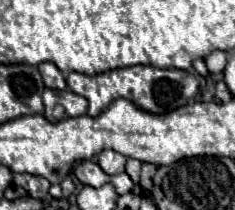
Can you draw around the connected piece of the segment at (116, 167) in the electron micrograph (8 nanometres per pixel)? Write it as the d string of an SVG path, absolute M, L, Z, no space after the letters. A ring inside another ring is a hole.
M102 150L98 154L98 164L100 168L108 174L108 176L114 176L114 174L120 174L124 172L124 164L126 164L126 156L114 152L114 150Z

